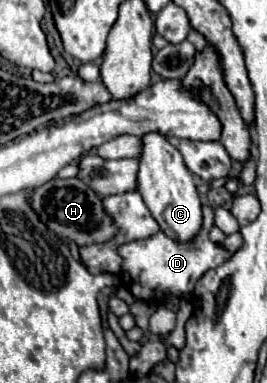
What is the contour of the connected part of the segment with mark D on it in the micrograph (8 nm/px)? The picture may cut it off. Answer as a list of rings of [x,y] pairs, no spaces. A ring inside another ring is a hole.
[[[205,208],[203,212],[203,226],[199,230],[199,234],[189,240],[189,242],[179,242],[173,240],[169,236],[165,236],[161,230],[145,240],[133,240],[133,242],[125,242],[121,246],[117,246],[119,256],[123,258],[123,266],[121,266],[121,282],[123,286],[137,298],[137,300],[145,300],[145,302],[163,302],[165,294],[171,292],[175,296],[183,296],[183,294],[191,294],[195,282],[211,268],[217,268],[219,264],[223,264],[225,260],[229,260],[231,252],[223,250],[217,244],[211,244],[207,234],[213,226],[213,210]]]

